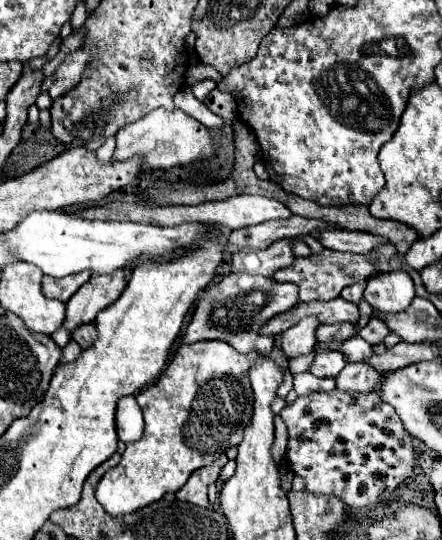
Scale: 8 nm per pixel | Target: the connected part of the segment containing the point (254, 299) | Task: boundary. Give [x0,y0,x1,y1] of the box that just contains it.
[184,273,298,355]

